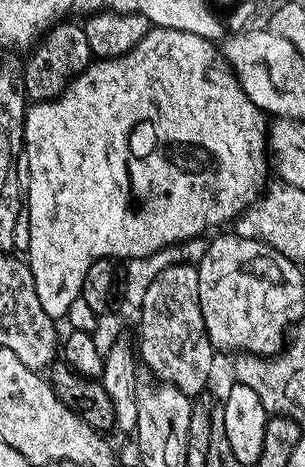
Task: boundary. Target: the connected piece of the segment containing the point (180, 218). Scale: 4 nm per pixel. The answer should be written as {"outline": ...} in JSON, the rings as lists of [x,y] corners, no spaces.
{"outline":[[[153,27],[125,55],[94,60],[52,101],[30,104],[25,114],[23,154],[27,157],[27,170],[30,172],[29,185],[23,193],[23,205],[30,219],[27,264],[34,276],[35,295],[39,297],[43,311],[54,319],[61,319],[66,316],[72,301],[81,296],[83,275],[87,275],[87,267],[91,267],[91,263],[117,257],[146,257],[160,249],[173,249],[180,241],[199,236],[205,228],[213,229],[228,221],[230,224],[248,205],[254,204],[266,184],[267,117],[259,107],[255,107],[255,103],[251,103],[251,99],[247,99],[222,50],[214,42],[191,35],[191,31]]]}

